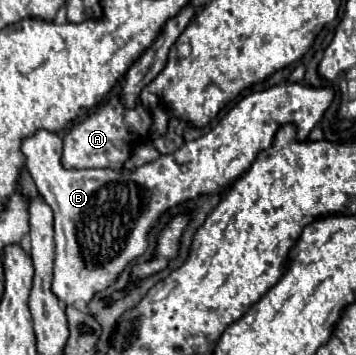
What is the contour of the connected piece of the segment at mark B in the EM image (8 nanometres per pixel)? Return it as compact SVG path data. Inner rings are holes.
M284 81L264 91L252 91L228 109L220 123L206 135L130 171L66 169L60 163L62 139L56 133L42 129L24 139L22 153L26 155L26 169L42 199L54 211L56 257L52 293L64 305L72 305L78 299L88 303L94 293L112 285L122 269L146 251L146 235L166 209L202 193L224 191L226 185L252 165L262 149L270 147L274 133L286 123L294 123L300 141L304 141L332 101L332 87L314 87L308 83Z

